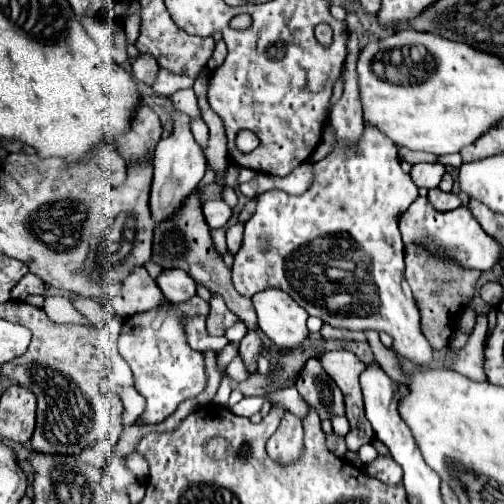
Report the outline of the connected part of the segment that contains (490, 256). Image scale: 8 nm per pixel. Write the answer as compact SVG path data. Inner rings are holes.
M418 198L406 214L402 214L400 220L400 232L404 238L404 246L420 244L426 248L432 256L450 256L452 262L456 262L464 270L490 270L502 256L502 250L498 248L498 242L482 230L482 226L474 220L472 212L466 206L460 206L450 212L438 212L430 208L428 198Z

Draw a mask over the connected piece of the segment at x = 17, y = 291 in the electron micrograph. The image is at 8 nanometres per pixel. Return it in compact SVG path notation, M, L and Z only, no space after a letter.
M28 272L14 288L12 288L12 298L14 300L24 300L28 294L46 294L46 286L44 286L44 282L36 276L36 274L32 274L32 272Z

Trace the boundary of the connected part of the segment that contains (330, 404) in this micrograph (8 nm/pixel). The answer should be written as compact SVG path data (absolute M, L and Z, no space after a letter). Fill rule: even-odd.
M310 358L304 364L304 368L298 372L298 378L294 380L294 384L296 384L296 390L300 392L300 396L316 408L316 412L322 420L336 416L336 414L344 414L342 392L334 384L334 380L330 380L330 376L326 376L326 372L322 372L322 366L318 364L316 358Z

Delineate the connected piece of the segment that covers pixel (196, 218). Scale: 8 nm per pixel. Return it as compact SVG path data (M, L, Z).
M190 194L188 200L184 202L184 208L170 220L154 228L154 248L152 248L152 260L158 262L162 268L182 268L186 270L194 280L204 284L206 288L222 294L226 306L248 326L248 334L240 342L240 356L246 364L248 370L256 370L258 358L262 354L262 340L258 334L258 322L256 322L256 312L254 304L250 298L242 296L236 292L232 284L232 270L228 268L221 256L216 256L212 250L212 240L210 240L210 228L204 220L202 206L196 194Z

